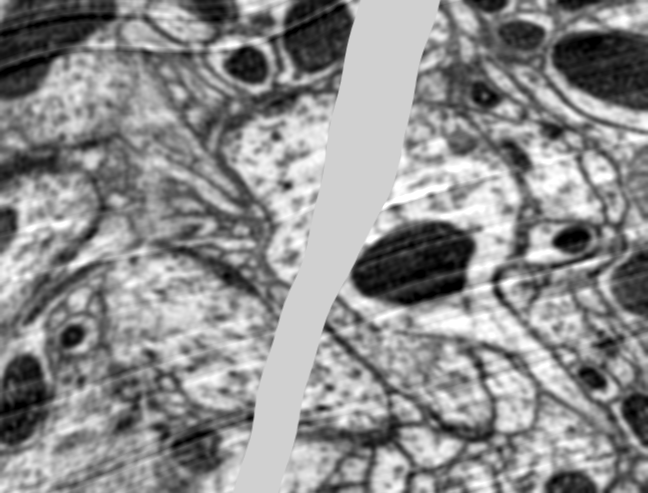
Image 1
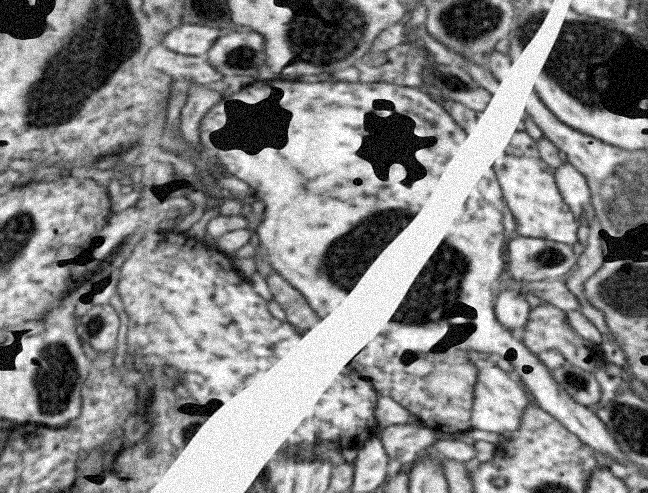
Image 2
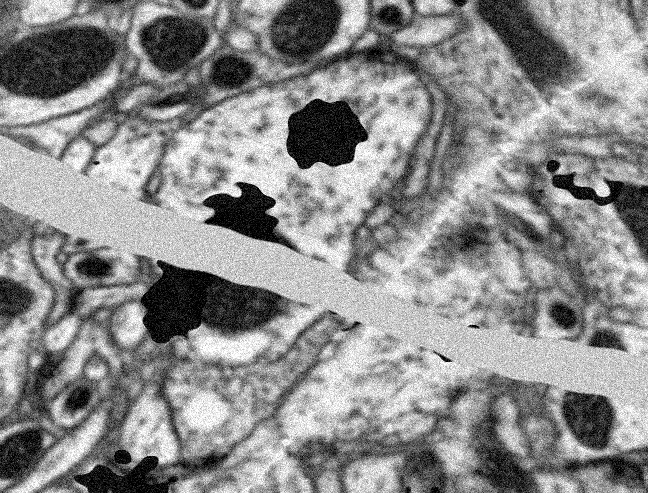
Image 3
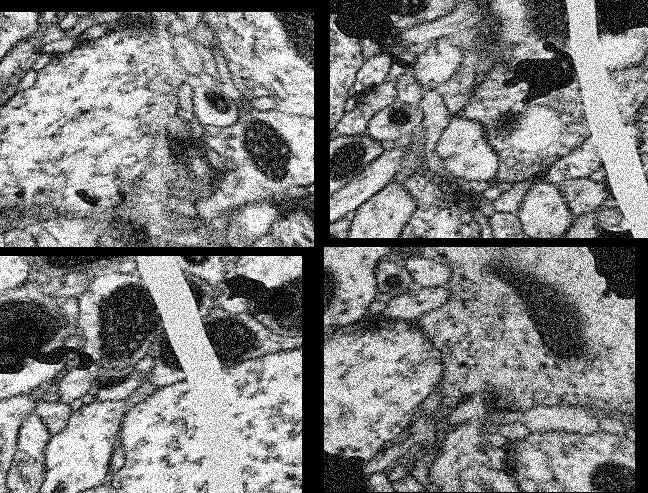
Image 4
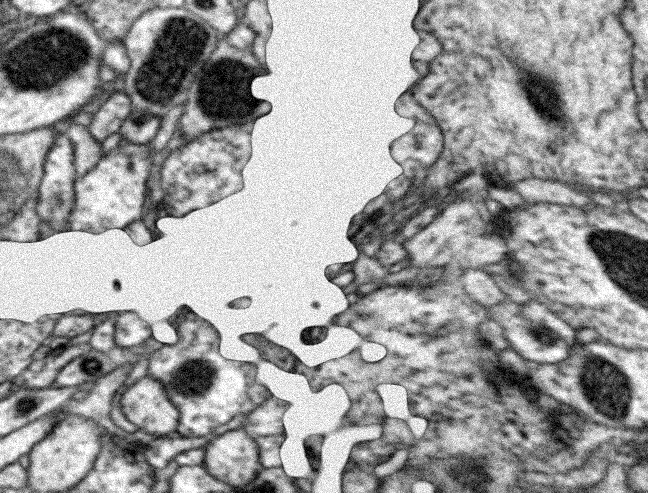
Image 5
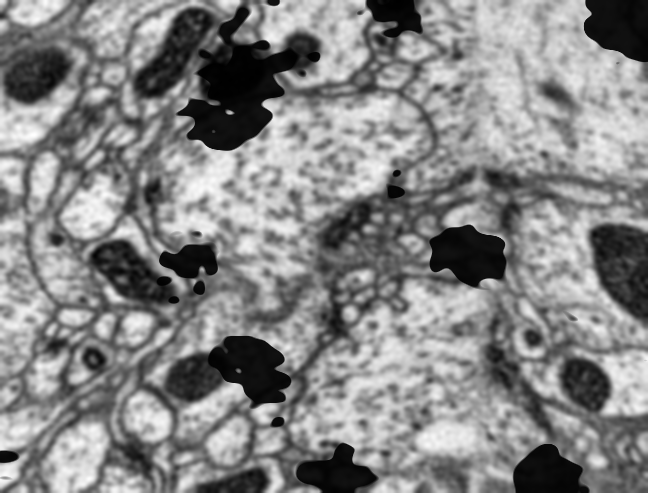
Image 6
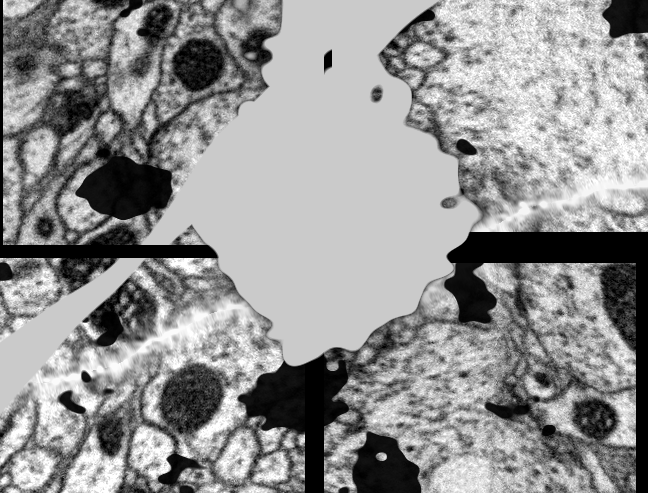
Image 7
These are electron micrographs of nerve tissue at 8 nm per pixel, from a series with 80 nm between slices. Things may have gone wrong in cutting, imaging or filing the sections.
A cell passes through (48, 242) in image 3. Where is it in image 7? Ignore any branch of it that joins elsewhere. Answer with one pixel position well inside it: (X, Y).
(37, 149)

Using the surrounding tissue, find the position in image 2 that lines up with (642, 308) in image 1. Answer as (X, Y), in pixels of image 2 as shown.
(629, 312)

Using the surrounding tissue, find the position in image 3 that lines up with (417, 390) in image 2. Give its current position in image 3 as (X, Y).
(231, 414)

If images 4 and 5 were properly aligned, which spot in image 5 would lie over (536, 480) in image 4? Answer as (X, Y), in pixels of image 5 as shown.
(533, 242)

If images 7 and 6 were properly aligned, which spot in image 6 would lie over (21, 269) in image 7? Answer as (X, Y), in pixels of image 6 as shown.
(53, 263)

